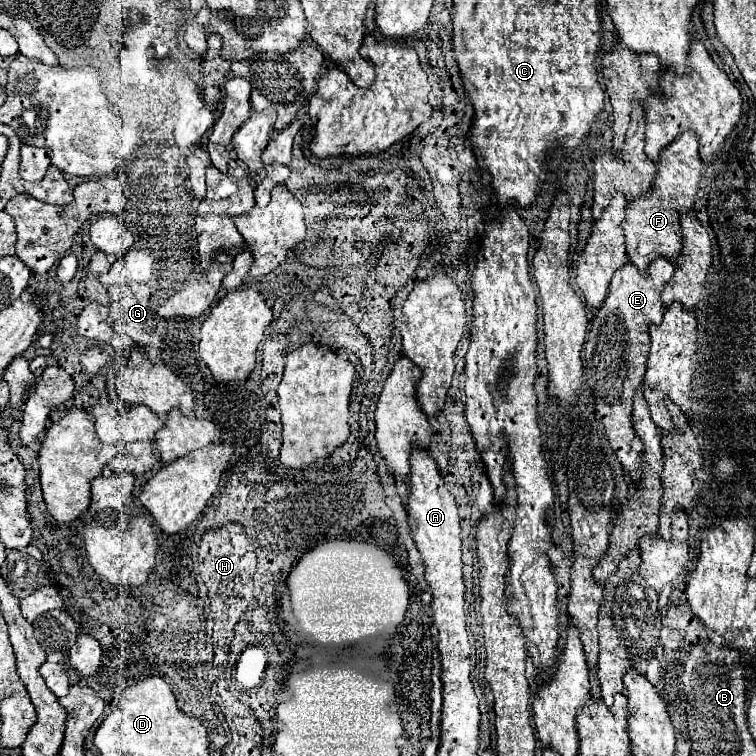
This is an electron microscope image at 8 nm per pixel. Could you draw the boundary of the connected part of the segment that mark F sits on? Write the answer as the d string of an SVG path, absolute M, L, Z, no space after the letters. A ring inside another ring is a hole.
M683 132L677 136L665 150L661 150L659 162L655 162L657 172L655 180L651 184L651 192L627 200L625 206L625 220L621 224L623 234L625 234L625 246L627 246L627 256L633 264L639 266L641 272L647 270L649 262L657 256L665 256L671 262L681 252L681 224L679 216L689 214L695 204L695 196L699 190L701 174L703 174L703 162L697 152L697 136L693 132Z

